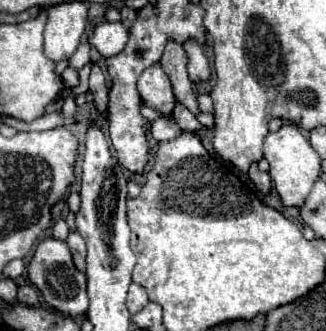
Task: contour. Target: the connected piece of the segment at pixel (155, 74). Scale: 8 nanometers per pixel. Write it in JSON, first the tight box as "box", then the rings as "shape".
{"box":[137,64,175,114],"shape":[[[161,64],[149,66],[137,80],[137,90],[147,106],[155,108],[161,114],[171,114],[175,106],[175,96],[167,74],[161,70]]]}

